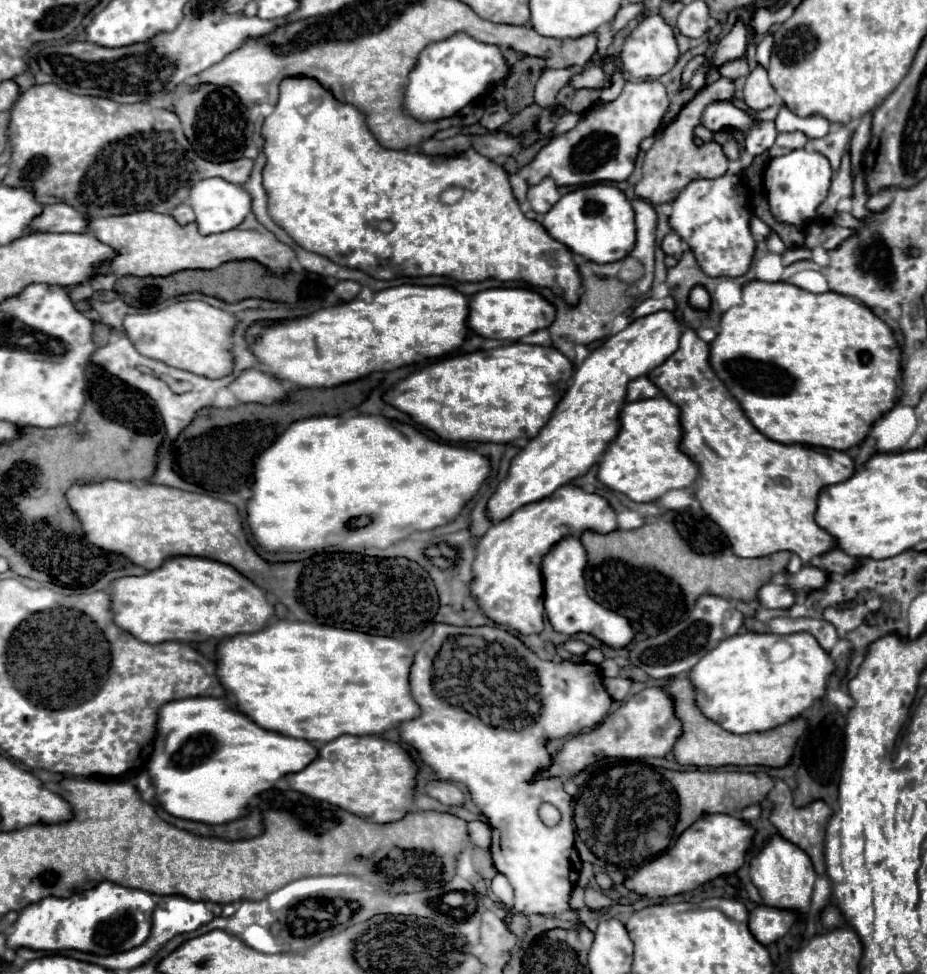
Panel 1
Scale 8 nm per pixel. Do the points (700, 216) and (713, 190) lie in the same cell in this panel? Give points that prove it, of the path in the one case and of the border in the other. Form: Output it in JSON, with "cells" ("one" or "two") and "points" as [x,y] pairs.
{"cells":"one","points":[[714,208]]}

